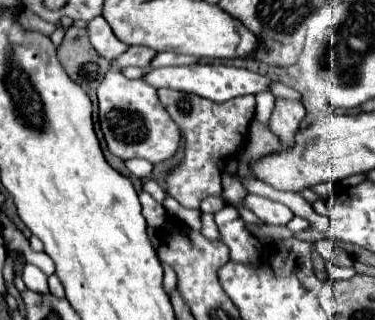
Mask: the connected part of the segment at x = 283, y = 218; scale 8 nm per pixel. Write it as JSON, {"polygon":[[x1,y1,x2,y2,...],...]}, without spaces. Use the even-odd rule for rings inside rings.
{"polygon":[[248,193,244,197,240,207,250,209,254,215,258,215,268,225,286,225,292,219,292,211,286,205,276,203,272,199,266,199,266,197,252,195,252,193]]}

